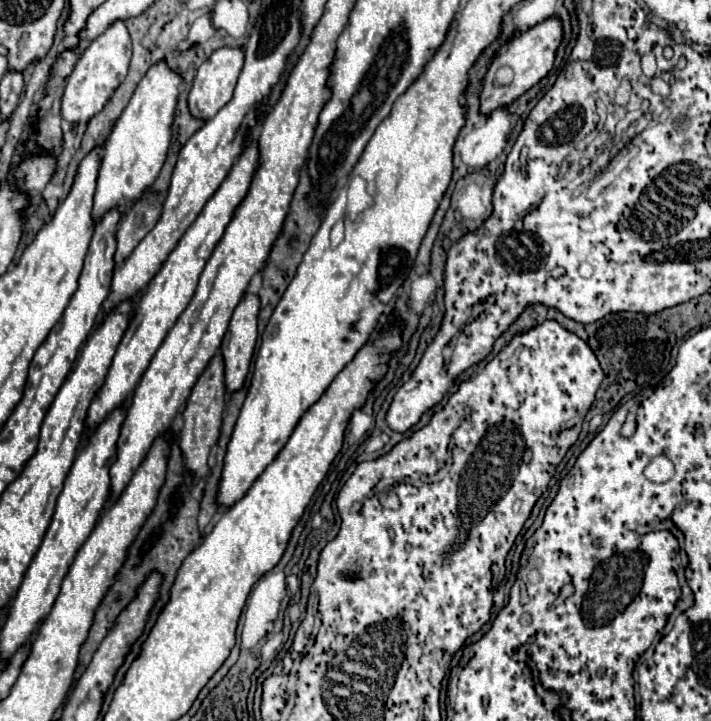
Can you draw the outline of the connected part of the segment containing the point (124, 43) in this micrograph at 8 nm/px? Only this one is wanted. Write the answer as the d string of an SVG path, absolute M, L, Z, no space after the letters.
M122 20L110 24L92 44L82 52L76 68L66 80L62 96L62 118L68 122L88 122L110 100L112 92L128 74L128 62L132 56L132 40Z

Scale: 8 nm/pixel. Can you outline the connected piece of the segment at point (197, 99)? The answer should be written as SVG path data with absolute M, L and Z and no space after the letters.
M228 46L218 48L196 72L196 78L194 78L190 96L188 96L188 106L190 106L192 116L206 118L206 120L216 116L216 112L232 100L236 80L240 76L242 66L244 66L244 50L242 48L228 48Z

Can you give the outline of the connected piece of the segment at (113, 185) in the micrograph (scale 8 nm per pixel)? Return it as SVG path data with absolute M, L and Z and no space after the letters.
M160 60L154 66L150 66L146 76L136 86L134 96L130 98L128 106L116 120L114 130L108 142L104 144L102 166L98 174L98 186L92 210L96 222L116 206L122 212L126 212L126 208L132 202L136 202L142 196L142 192L150 188L156 176L160 174L160 168L166 160L166 152L172 140L172 116L176 114L180 84L182 84L182 74L172 70L166 64L166 60Z

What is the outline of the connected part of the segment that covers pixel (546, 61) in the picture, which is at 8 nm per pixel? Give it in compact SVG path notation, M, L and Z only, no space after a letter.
M558 16L546 18L544 22L522 32L520 36L516 36L508 44L506 54L496 56L496 60L490 64L490 68L486 72L484 90L480 94L480 110L484 114L492 114L496 108L512 104L518 96L522 96L534 84L538 84L554 68L556 50L558 50L562 38L564 38L564 28L562 28L562 20Z

